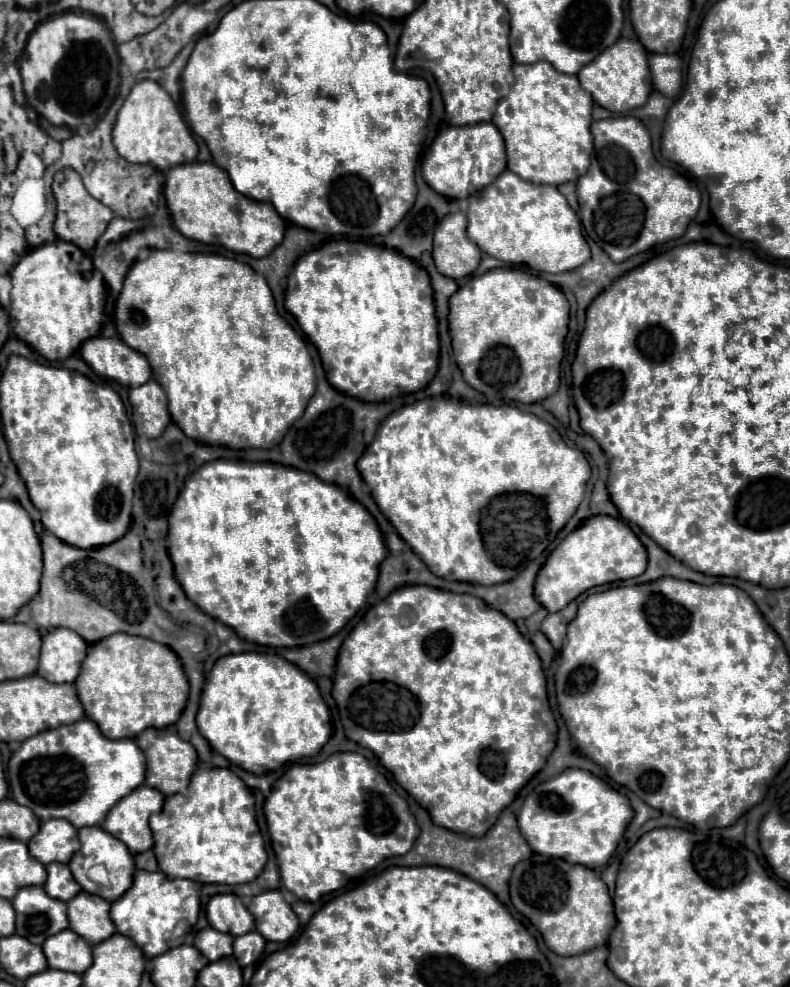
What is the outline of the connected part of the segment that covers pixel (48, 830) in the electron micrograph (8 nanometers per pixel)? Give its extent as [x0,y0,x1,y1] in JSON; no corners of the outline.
[29,820,79,864]

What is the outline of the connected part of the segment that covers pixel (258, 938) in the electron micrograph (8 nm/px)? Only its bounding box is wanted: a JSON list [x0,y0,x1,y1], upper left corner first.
[233,930,267,968]

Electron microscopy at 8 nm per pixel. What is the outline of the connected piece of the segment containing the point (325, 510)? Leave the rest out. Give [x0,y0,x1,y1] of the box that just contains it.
[167,458,387,648]

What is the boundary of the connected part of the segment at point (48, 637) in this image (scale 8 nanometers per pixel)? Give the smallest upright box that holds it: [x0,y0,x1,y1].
[37,628,87,682]

